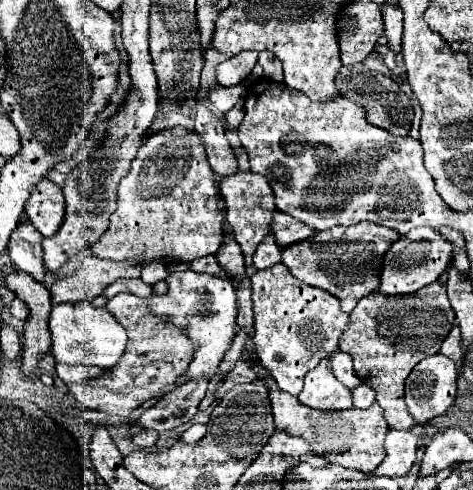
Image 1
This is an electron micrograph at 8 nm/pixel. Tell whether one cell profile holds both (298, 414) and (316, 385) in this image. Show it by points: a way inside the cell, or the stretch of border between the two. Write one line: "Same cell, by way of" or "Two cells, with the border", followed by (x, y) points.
Two cells, with the border (297, 396), (297, 399), (299, 400), (299, 403), (301, 403), (301, 405), (305, 405), (305, 407), (311, 407), (311, 409), (330, 411), (353, 408)

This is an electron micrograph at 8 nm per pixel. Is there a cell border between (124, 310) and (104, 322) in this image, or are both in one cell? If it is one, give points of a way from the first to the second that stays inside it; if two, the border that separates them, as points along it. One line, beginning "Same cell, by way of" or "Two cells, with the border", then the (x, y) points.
Two cells, with the border (104, 370), (111, 370), (117, 367), (119, 359), (121, 359), (125, 352), (128, 341), (126, 329), (115, 319), (114, 314), (107, 311), (105, 307)

